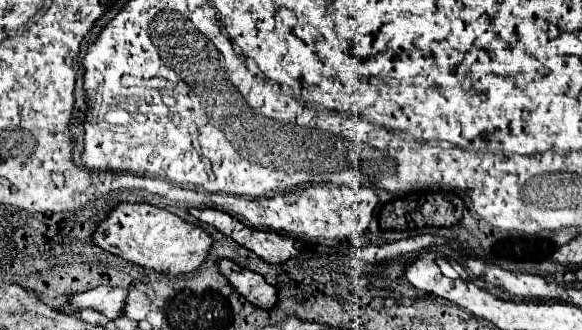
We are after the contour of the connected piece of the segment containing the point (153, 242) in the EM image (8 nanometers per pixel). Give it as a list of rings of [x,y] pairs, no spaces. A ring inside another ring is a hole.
[[[147,203],[117,205],[111,215],[99,223],[93,241],[101,249],[123,257],[129,263],[163,275],[185,275],[197,271],[213,249],[213,237],[205,229]]]

